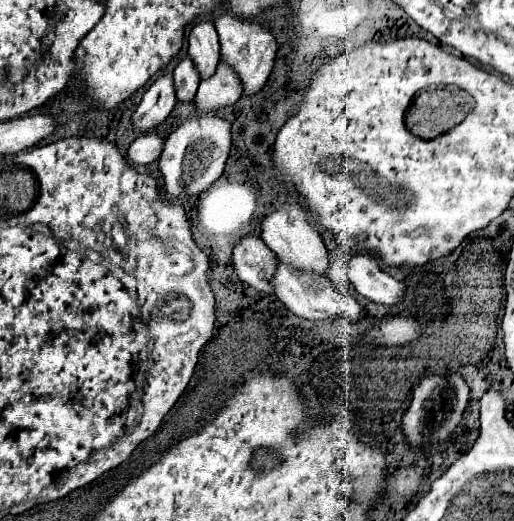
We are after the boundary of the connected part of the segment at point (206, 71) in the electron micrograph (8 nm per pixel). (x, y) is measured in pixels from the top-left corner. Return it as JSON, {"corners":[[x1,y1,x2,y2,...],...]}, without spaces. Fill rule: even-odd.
{"corners":[[210,20,196,22,188,34,188,54,196,62,202,78,208,78,218,64,220,44,216,28]]}

